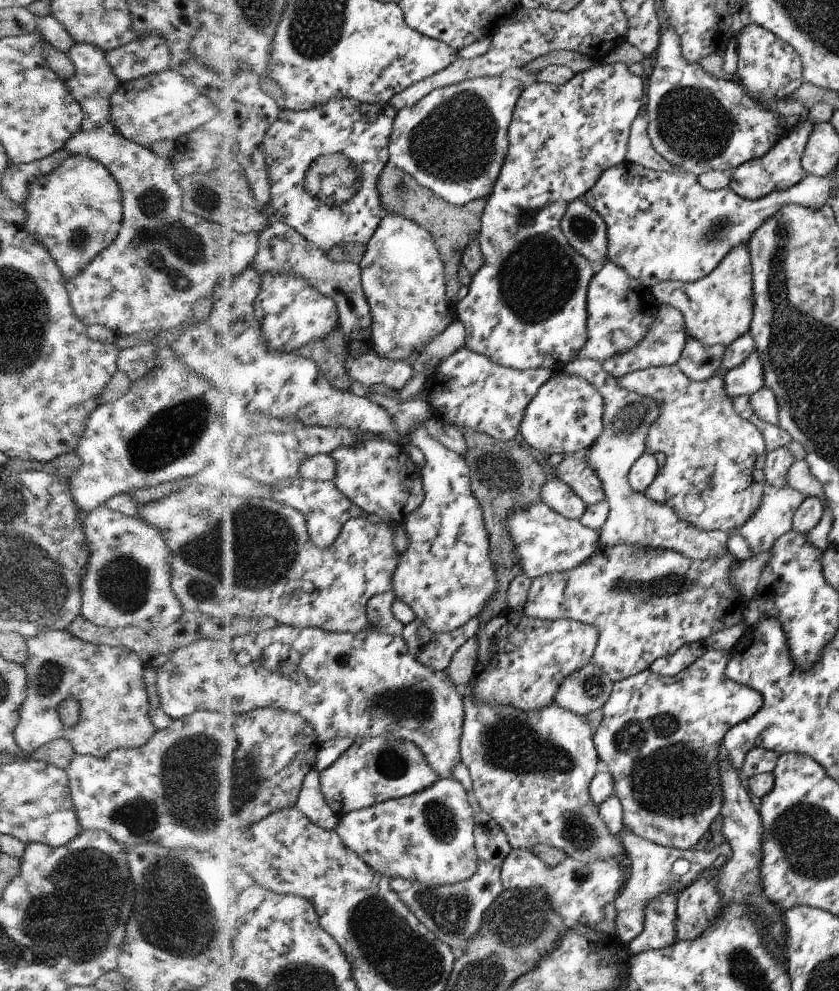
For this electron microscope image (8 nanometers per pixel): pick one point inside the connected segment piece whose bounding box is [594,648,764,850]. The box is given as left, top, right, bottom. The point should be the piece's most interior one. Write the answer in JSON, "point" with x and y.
{"point":[659,736]}

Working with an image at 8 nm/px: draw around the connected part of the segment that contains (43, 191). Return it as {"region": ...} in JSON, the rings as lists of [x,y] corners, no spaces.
{"region":[[[83,154],[70,155],[50,174],[34,178],[30,182],[26,202],[22,204],[22,208],[26,209],[26,222],[23,225],[26,232],[32,240],[42,244],[50,252],[50,256],[62,272],[62,278],[65,282],[70,282],[76,274],[86,270],[86,266],[102,250],[106,250],[116,240],[123,219],[123,192],[114,176],[101,162],[96,162],[94,158],[88,158]]]}

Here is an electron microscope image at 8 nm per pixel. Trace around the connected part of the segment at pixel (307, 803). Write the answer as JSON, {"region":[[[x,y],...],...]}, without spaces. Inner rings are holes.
{"region":[[[318,769],[313,770],[306,778],[305,789],[297,807],[322,828],[338,830],[342,822],[341,816],[330,806],[326,798],[325,787],[322,786],[322,774]]]}

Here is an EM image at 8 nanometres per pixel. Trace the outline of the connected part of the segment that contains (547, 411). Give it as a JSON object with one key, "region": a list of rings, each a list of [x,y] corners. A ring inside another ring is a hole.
{"region":[[[562,371],[554,372],[544,385],[545,389],[540,390],[533,398],[521,422],[522,438],[532,448],[554,459],[584,452],[604,430],[602,394],[584,378],[570,376]]]}

